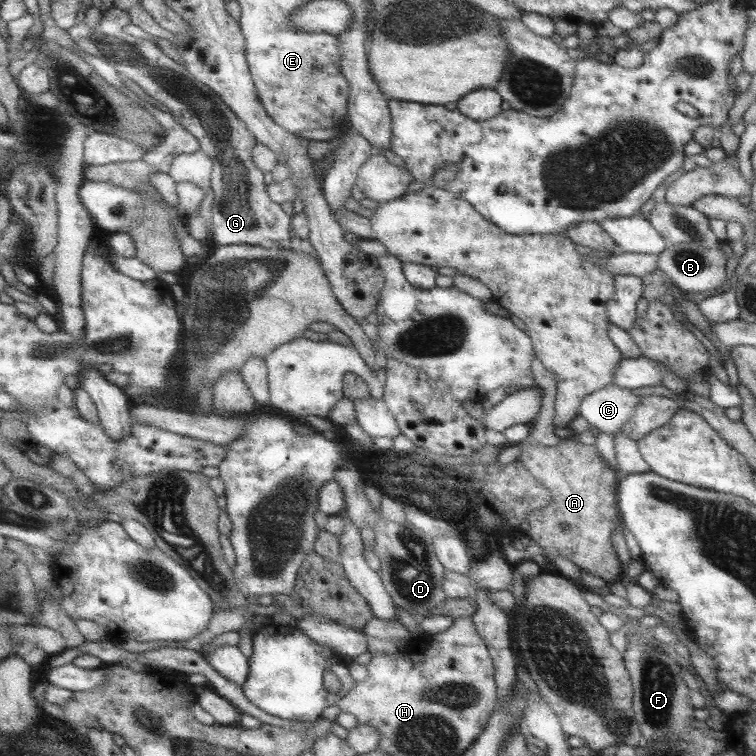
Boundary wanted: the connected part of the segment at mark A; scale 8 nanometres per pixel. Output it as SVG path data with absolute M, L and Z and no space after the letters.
M563 439L558 446L525 446L519 459L552 495L551 505L533 511L528 518L531 540L544 550L547 560L564 557L579 570L587 570L608 584L619 583L621 564L611 544L615 526L621 526L617 512L617 476L594 446Z

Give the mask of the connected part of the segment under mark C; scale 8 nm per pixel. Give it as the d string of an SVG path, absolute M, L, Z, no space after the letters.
M616 384L595 389L581 401L578 416L583 417L589 427L598 434L619 433L634 414L639 396Z

